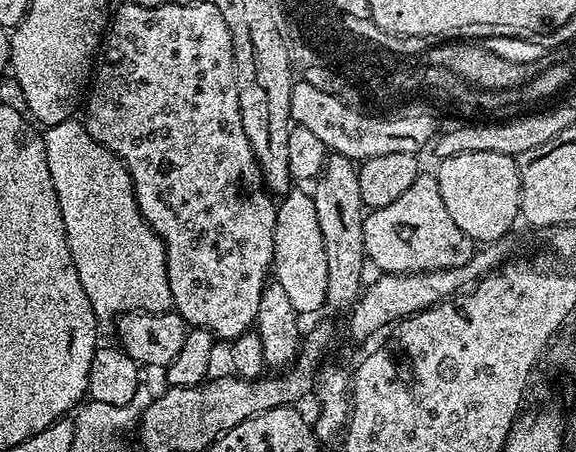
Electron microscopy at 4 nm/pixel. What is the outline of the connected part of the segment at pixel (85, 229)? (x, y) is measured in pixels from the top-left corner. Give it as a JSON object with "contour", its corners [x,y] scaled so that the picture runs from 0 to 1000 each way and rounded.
{"contour":[[[123,263],[97,272],[78,288],[73,305],[76,343],[83,343],[83,387],[90,387],[90,414],[97,414],[97,440],[104,449],[104,476],[111,485],[111,511],[118,546],[125,555],[125,582],[132,582],[132,608],[139,608],[139,635],[160,670],[160,688],[172,712],[203,712],[214,692],[293,692],[302,664],[299,635],[292,635],[288,549],[271,511],[247,480],[233,438],[233,398],[203,343],[188,334],[153,299],[141,265]]]}

